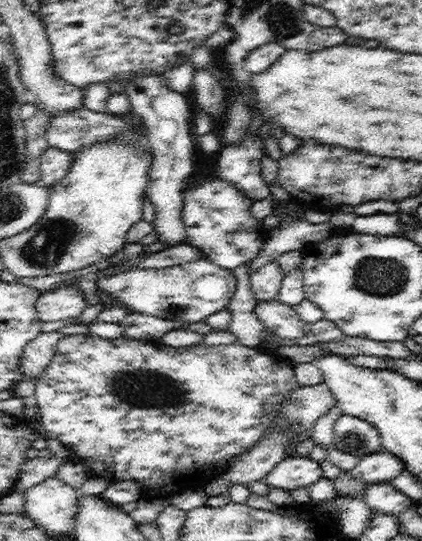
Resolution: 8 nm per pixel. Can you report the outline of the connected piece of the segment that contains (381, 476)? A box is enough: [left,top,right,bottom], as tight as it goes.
[351,451,405,486]

